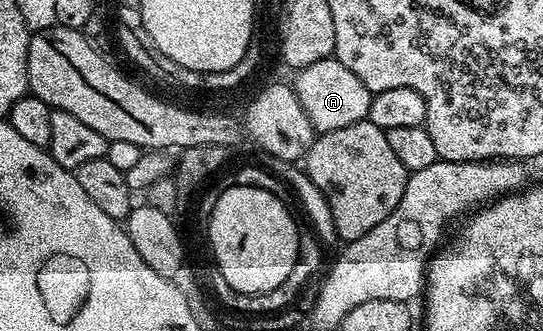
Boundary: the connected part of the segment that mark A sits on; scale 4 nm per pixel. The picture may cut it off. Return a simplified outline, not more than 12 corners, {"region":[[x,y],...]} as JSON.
{"region":[[334,56],[291,84],[317,133],[369,116],[371,94]]}

